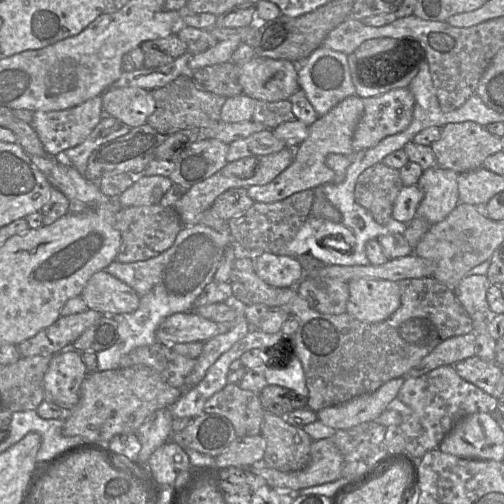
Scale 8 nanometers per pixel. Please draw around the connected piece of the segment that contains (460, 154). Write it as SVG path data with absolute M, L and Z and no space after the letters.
M471 121L448 123L441 127L440 138L431 144L437 164L457 174L481 168L484 160L503 151L503 141L486 130L485 127Z

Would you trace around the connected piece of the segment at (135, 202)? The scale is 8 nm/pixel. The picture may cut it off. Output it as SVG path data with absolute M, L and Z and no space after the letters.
M160 175L135 177L133 184L118 196L120 208L159 204L172 186L169 177Z

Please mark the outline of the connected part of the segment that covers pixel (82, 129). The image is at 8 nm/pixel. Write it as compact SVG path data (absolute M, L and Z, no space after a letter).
M96 96L66 110L33 112L30 125L48 156L56 156L85 141L101 121L102 107L101 96Z

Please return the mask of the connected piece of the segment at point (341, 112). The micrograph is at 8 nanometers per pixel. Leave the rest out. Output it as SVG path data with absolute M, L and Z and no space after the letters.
M354 95L342 100L325 115L319 116L309 126L307 138L294 149L293 162L270 183L246 188L248 195L255 202L272 203L284 200L294 193L314 190L331 183L335 178L335 172L326 165L326 156L330 153L350 155L354 152L352 138L363 109L363 99Z

